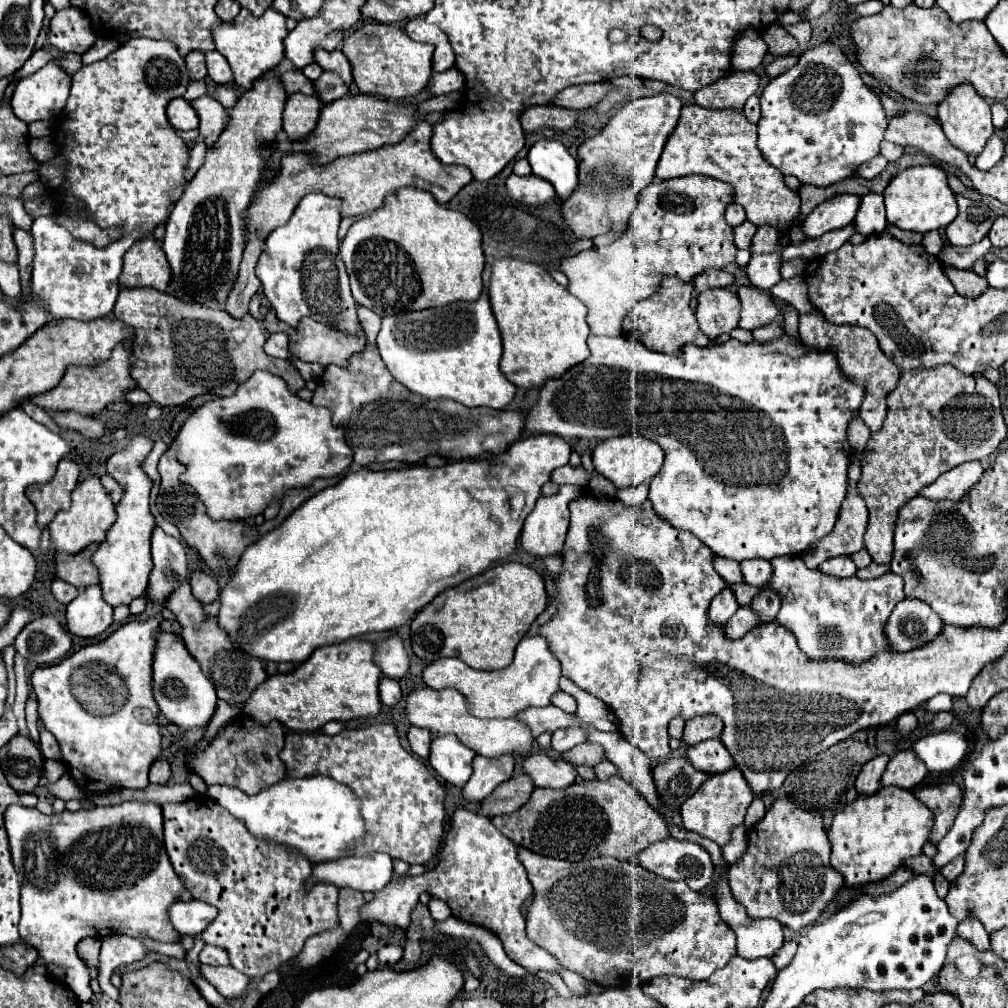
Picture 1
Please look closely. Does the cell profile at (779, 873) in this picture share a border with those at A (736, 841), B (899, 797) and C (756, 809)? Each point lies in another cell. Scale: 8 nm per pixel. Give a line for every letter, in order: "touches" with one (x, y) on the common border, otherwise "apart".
A: touches (743, 851)
B: touches (829, 857)
C: touches (758, 821)

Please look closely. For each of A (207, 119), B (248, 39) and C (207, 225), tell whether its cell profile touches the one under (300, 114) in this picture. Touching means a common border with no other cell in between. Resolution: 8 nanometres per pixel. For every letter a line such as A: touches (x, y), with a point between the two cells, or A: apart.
A: apart
B: apart
C: touches (282, 114)

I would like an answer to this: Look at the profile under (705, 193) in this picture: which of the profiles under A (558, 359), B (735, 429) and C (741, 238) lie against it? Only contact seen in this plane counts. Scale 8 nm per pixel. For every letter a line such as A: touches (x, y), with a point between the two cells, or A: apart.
A: touches (583, 306)
B: touches (605, 335)
C: touches (733, 240)

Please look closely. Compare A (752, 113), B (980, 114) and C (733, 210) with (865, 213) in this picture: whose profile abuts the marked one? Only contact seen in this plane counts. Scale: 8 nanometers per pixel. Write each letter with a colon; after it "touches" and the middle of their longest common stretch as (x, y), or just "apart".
A: apart
B: apart
C: apart

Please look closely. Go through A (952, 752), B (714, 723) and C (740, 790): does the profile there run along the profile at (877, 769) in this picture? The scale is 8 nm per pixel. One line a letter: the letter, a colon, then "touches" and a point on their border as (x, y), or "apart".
A: apart
B: apart
C: apart

